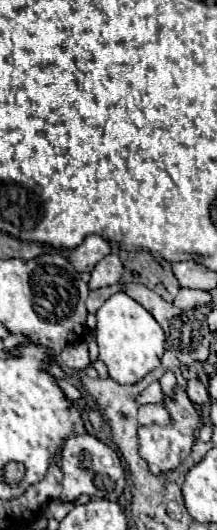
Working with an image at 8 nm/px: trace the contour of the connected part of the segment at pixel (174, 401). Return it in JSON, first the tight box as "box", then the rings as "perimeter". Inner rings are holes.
{"box":[139,371,201,475],"perimeter":[[[165,371],[165,375],[161,377],[161,389],[165,395],[165,409],[169,413],[169,425],[147,425],[147,427],[139,427],[139,457],[147,461],[149,471],[153,475],[161,475],[161,473],[171,473],[175,471],[175,467],[179,467],[179,463],[191,453],[191,447],[195,445],[195,435],[201,427],[201,411],[199,407],[187,397],[185,389],[175,381],[173,371]]]}

